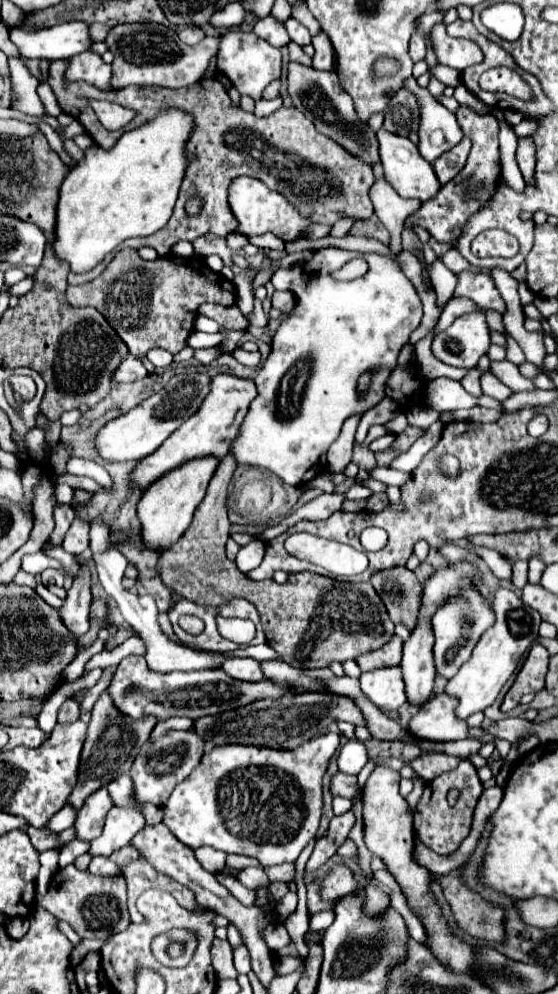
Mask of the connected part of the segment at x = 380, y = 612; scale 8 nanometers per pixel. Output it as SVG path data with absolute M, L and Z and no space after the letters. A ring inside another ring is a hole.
M227 453L221 459L185 537L159 559L159 575L163 583L197 605L219 607L235 597L251 601L261 617L267 643L293 667L315 669L327 667L331 661L343 663L387 643L389 637L393 637L395 625L389 621L387 609L371 583L347 583L313 571L291 573L283 585L277 585L273 579L251 581L237 569L235 561L227 559L225 543L229 539L231 523L227 523L225 501L227 485L235 469L237 461Z

